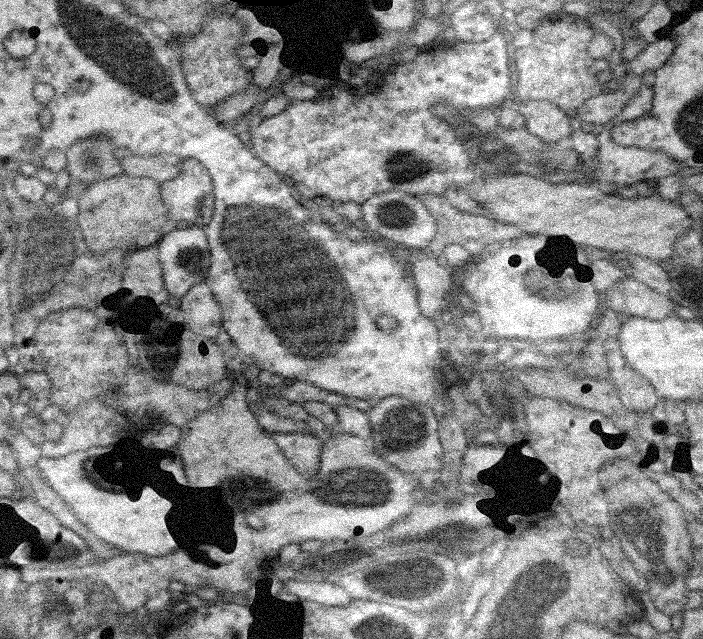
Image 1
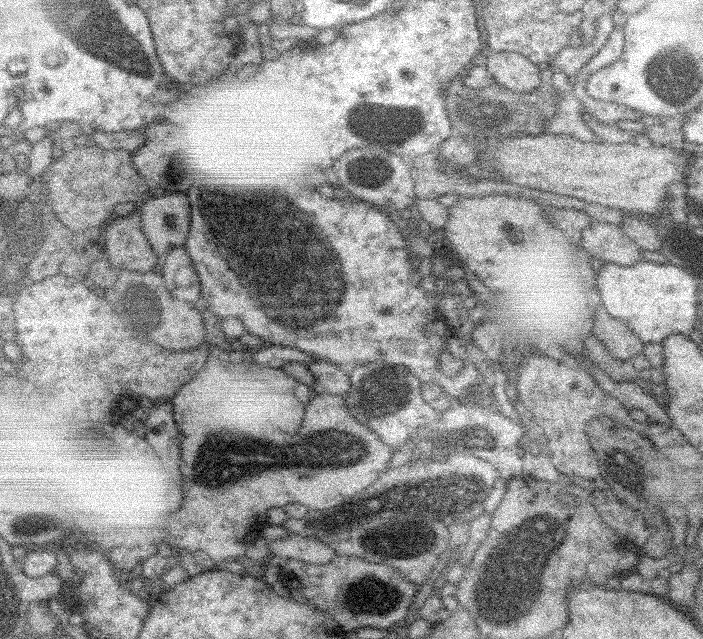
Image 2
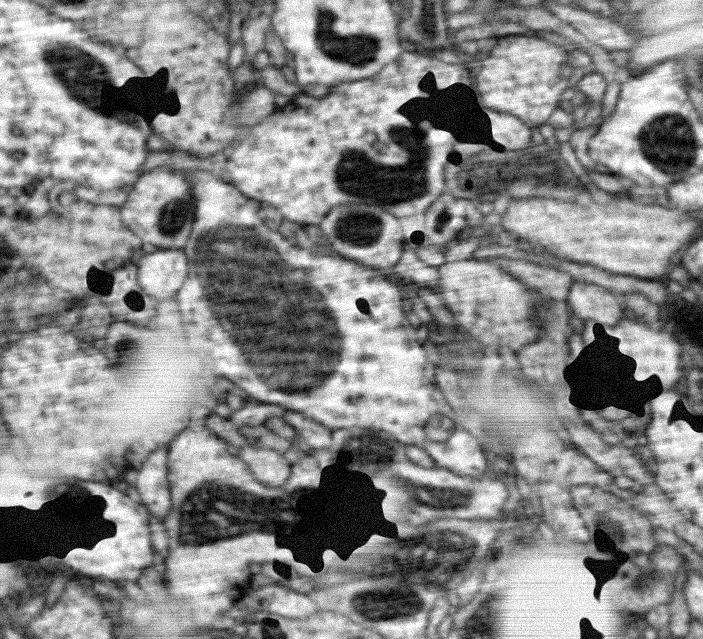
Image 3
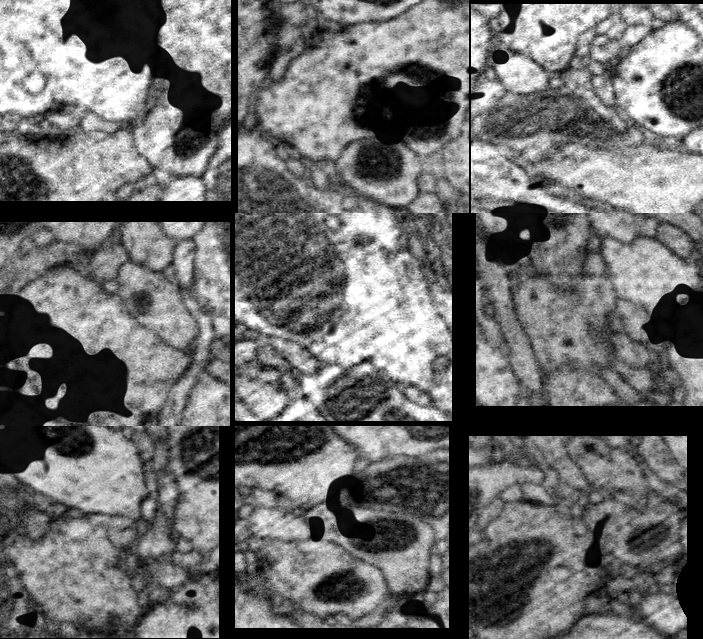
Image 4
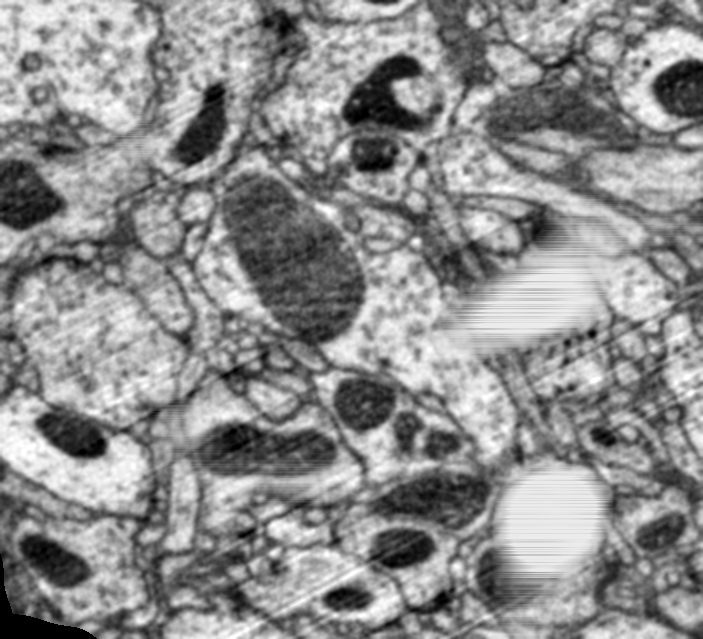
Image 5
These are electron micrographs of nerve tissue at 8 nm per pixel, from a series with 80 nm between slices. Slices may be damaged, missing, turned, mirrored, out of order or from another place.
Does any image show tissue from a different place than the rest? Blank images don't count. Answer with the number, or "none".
none

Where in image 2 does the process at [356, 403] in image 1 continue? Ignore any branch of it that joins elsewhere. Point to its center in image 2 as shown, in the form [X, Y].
[276, 356]

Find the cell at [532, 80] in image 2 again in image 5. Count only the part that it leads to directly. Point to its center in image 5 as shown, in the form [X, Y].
[518, 70]

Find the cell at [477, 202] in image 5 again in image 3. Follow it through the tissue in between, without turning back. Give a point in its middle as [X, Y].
[554, 284]

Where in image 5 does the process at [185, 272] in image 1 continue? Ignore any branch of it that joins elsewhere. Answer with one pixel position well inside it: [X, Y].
[197, 206]

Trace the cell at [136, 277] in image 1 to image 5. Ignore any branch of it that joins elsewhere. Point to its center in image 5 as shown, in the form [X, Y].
[154, 224]

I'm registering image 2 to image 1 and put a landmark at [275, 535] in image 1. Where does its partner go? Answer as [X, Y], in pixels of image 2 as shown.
[266, 500]

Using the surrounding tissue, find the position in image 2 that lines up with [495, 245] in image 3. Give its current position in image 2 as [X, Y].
[502, 182]

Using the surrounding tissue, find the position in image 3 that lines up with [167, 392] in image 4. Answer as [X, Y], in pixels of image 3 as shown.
[154, 443]

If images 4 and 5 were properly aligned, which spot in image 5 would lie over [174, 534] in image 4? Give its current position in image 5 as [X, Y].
[190, 536]

